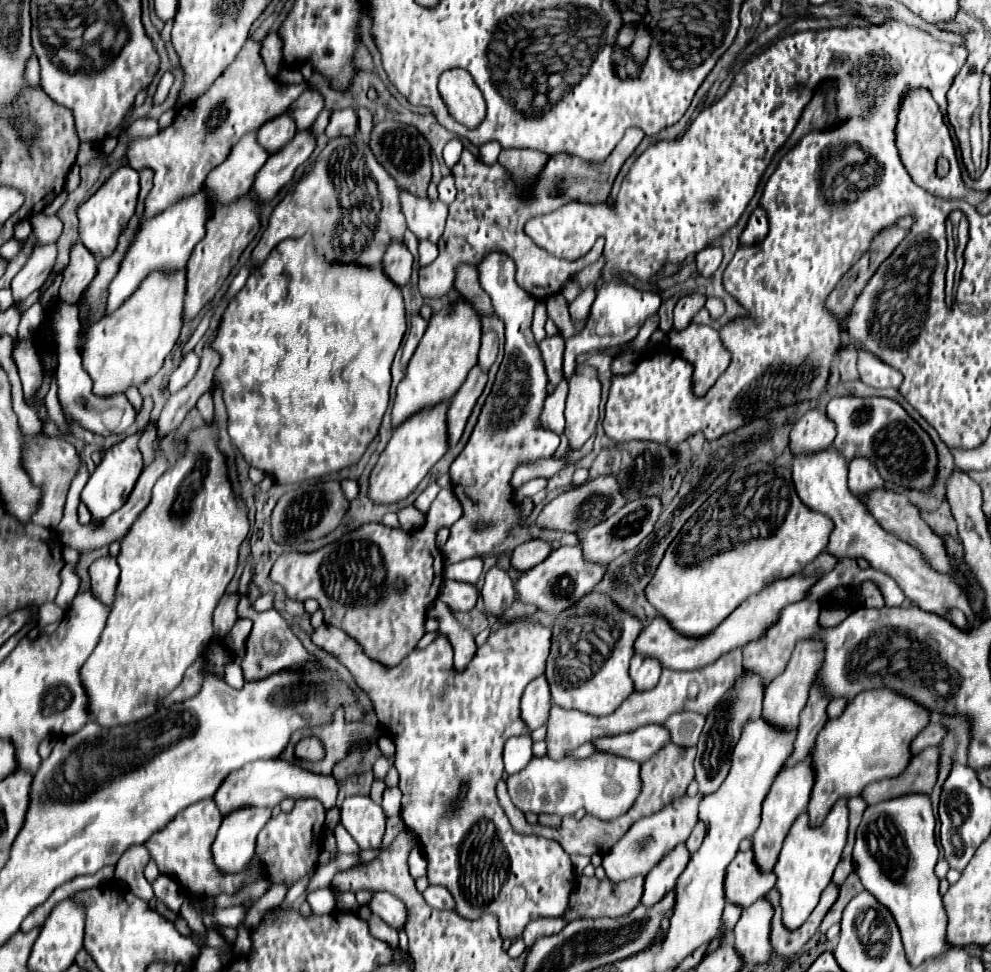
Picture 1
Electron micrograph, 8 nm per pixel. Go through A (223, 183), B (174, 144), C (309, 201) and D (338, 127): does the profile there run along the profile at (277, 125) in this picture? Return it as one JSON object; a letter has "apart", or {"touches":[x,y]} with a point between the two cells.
{"A":{"touches":[260,143]},"B":{"touches":[272,119]},"C":"apart","D":"apart"}

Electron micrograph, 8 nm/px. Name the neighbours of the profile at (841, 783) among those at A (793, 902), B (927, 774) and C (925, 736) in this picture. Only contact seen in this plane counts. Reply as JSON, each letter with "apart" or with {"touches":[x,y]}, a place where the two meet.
{"A":{"touches":[825,816]},"B":{"touches":[886,778]},"C":{"touches":[916,736]}}

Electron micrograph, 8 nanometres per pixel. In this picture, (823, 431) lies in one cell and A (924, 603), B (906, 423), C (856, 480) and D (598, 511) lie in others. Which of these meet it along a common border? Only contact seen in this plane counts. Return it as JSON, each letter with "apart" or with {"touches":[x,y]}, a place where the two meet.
{"A":{"touches":[813,451]},"B":{"touches":[833,423]},"C":"apart","D":"apart"}

